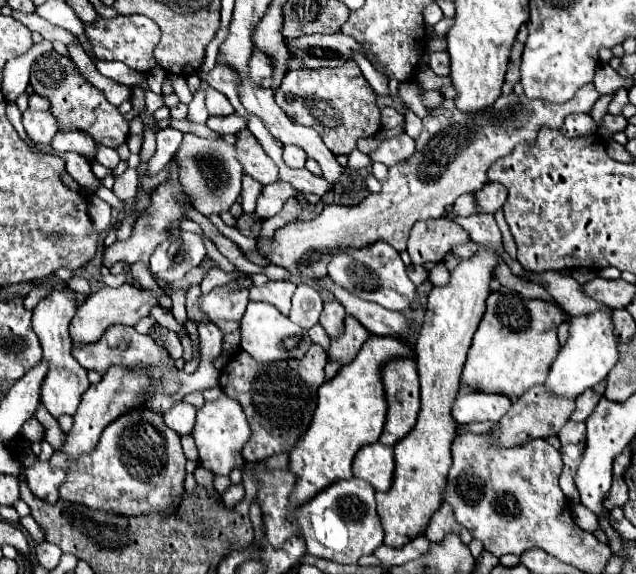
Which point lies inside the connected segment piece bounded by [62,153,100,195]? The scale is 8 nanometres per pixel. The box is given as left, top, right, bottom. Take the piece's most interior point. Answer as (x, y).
(76, 165)

